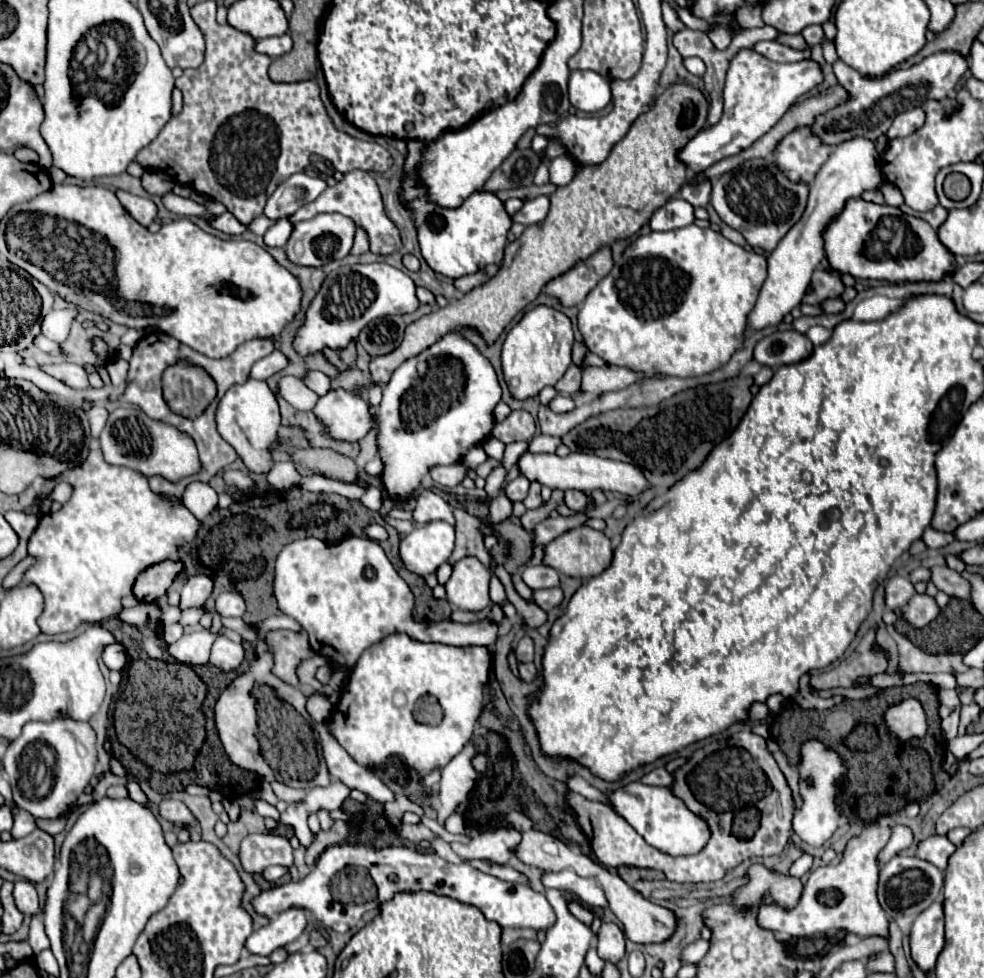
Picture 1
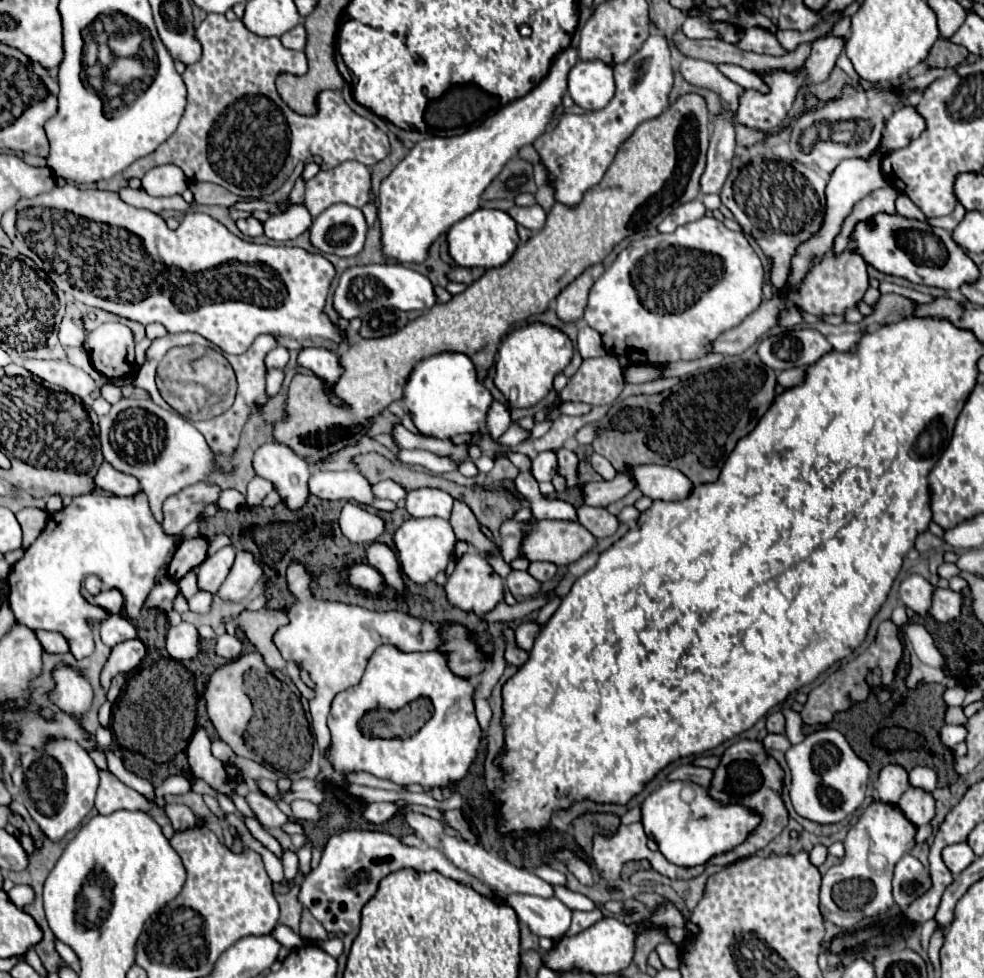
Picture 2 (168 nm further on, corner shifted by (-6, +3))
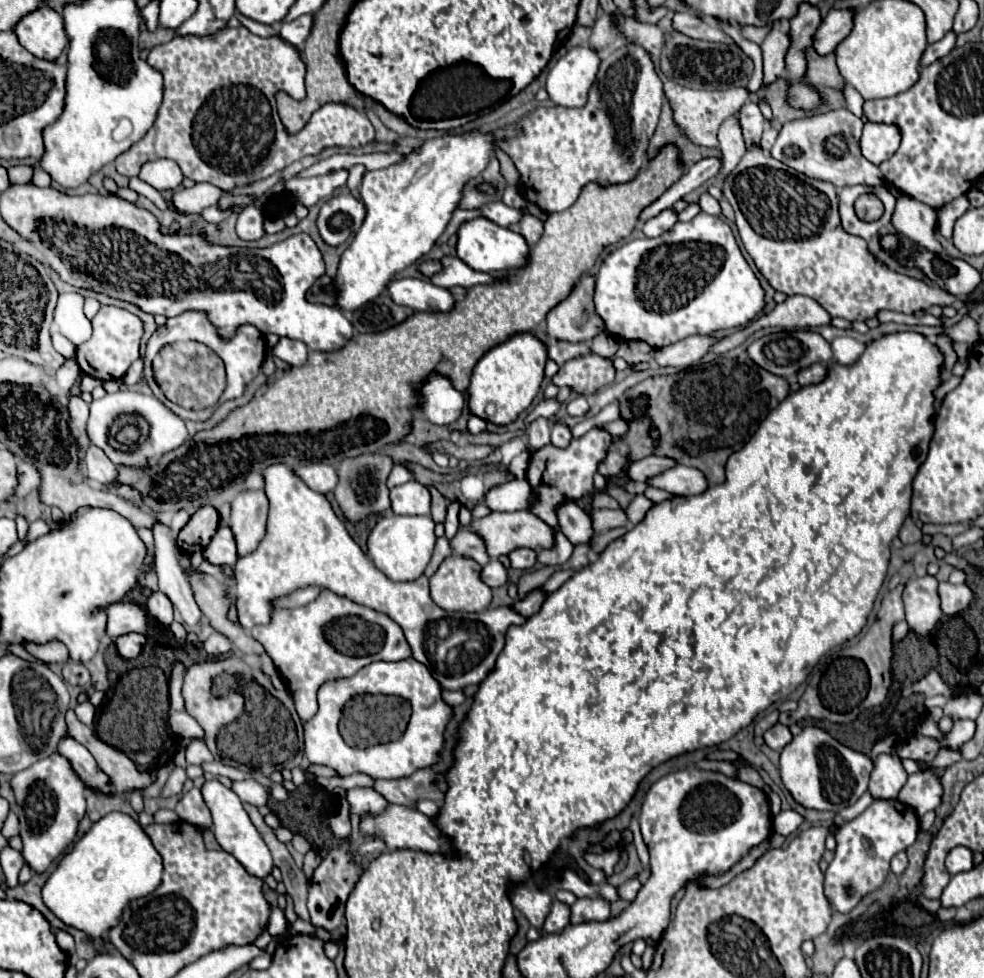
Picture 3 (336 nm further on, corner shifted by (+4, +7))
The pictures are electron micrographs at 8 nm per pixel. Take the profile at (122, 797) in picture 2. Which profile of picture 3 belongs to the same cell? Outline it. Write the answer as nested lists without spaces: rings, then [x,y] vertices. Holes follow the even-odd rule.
[[[67,736],[67,738],[63,738],[59,742],[59,750],[57,752],[71,762],[71,768],[79,774],[79,778],[89,788],[95,788],[95,790],[99,790],[103,794],[113,794],[111,784],[107,782],[107,776],[97,768],[95,758],[91,756],[91,752],[83,744],[79,744],[75,738]]]

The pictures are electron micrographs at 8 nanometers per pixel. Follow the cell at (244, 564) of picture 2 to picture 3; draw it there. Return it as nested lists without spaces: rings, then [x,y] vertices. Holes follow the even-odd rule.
[[[243,490],[231,502],[229,526],[235,534],[239,556],[253,552],[265,536],[267,510],[269,502],[265,490]]]

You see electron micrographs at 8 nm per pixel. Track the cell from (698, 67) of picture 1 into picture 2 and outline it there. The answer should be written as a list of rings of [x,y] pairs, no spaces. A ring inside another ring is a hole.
[[[719,64],[717,66],[721,70],[721,74],[725,74],[729,80],[733,80],[735,84],[743,86],[743,88],[755,88],[759,92],[767,92],[767,86],[761,82],[759,76],[751,74],[749,70],[741,68],[741,66],[733,66],[733,64]]]

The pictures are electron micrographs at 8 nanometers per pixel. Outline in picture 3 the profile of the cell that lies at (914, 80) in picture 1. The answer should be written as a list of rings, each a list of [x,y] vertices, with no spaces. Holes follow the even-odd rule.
[[[831,110],[819,116],[793,120],[781,128],[771,148],[771,156],[813,180],[831,182],[835,186],[879,186],[883,184],[881,170],[875,164],[867,162],[859,150],[861,130],[861,118],[853,116],[849,110]]]

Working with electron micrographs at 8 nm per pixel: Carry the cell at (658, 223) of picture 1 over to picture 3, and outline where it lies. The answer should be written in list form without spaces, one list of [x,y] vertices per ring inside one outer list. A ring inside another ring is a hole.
[[[663,210],[659,216],[655,216],[655,218],[651,218],[649,222],[643,224],[643,232],[649,238],[657,238],[663,232],[671,230],[675,222],[677,222],[677,214],[673,210]]]

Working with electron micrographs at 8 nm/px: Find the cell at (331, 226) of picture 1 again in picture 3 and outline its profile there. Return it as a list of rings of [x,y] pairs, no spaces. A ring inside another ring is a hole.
[[[353,194],[335,196],[321,208],[321,214],[317,218],[319,234],[327,244],[339,246],[349,238],[349,234],[355,234],[359,230],[365,214],[365,204]]]

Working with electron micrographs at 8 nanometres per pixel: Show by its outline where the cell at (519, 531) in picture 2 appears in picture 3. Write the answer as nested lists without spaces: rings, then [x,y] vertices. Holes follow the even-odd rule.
[[[461,530],[461,532],[457,532],[457,534],[449,540],[449,544],[451,544],[451,548],[453,548],[453,554],[457,554],[457,556],[471,558],[471,560],[475,560],[475,562],[481,564],[481,566],[485,566],[485,564],[489,562],[489,556],[487,556],[487,552],[485,552],[483,540],[481,540],[477,534],[473,534],[473,532]]]

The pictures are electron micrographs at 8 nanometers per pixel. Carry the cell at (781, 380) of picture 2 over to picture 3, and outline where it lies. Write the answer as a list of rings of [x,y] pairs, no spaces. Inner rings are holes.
[[[813,364],[813,366],[799,372],[799,384],[801,386],[819,384],[819,382],[823,382],[823,378],[827,378],[827,366],[823,366],[823,364]]]

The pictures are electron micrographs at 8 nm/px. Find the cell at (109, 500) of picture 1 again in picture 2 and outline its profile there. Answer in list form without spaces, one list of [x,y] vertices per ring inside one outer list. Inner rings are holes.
[[[145,492],[133,494],[133,498],[121,498],[121,496],[101,496],[101,494],[81,494],[73,498],[73,502],[63,508],[61,512],[55,512],[53,518],[49,516],[43,532],[39,538],[25,550],[23,558],[11,568],[7,582],[9,582],[9,604],[15,614],[15,618],[23,624],[27,624],[33,630],[51,630],[61,632],[65,640],[69,642],[69,650],[75,658],[89,656],[93,638],[91,628],[81,628],[87,620],[103,620],[109,616],[107,610],[101,606],[91,606],[81,590],[85,576],[99,576],[103,586],[121,590],[125,604],[123,612],[129,620],[137,620],[141,606],[155,582],[157,572],[163,568],[167,554],[175,552],[175,548],[183,542],[183,534],[167,534],[163,526],[153,518],[153,512],[149,510],[149,500],[145,498]]]

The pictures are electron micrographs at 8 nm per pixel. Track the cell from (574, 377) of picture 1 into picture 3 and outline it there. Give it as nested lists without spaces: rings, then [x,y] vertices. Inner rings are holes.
[[[555,340],[555,342],[551,342],[551,346],[549,346],[549,358],[555,360],[559,366],[563,366],[567,360],[579,358],[579,356],[583,356],[583,354],[593,354],[589,342],[577,342],[577,344],[573,344],[573,342]]]

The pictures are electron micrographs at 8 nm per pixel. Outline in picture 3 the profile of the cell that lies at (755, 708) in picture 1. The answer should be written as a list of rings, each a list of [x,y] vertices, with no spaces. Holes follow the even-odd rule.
[[[777,724],[777,726],[773,726],[771,730],[767,730],[767,732],[763,734],[763,738],[765,738],[765,744],[767,744],[767,746],[771,746],[771,748],[777,750],[777,752],[781,752],[781,750],[793,740],[793,734],[789,732],[787,726]]]

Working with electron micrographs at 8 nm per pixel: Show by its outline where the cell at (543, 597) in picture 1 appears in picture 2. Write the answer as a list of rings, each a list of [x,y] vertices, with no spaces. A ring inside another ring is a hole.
[[[513,570],[507,576],[507,586],[509,586],[509,590],[511,590],[511,594],[515,598],[519,598],[519,596],[531,598],[531,596],[541,594],[541,584],[529,572],[517,572],[517,570]]]

